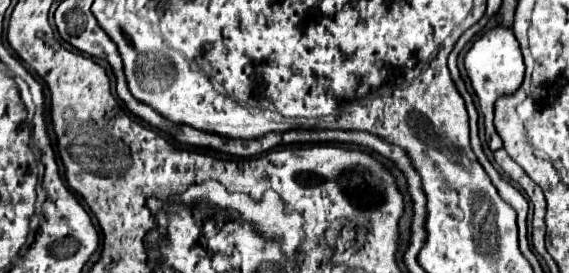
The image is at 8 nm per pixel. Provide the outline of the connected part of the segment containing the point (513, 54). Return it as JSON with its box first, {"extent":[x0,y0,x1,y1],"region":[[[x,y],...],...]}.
{"extent":[464,28,524,152],"region":[[[494,28],[488,30],[482,38],[478,38],[472,48],[468,50],[466,58],[464,58],[464,68],[466,74],[470,78],[470,84],[478,96],[480,102],[480,110],[484,114],[484,124],[486,124],[486,144],[492,152],[502,148],[502,138],[498,136],[492,120],[494,120],[494,102],[500,96],[508,96],[514,94],[524,78],[524,62],[522,62],[522,54],[520,54],[520,46],[518,40],[514,38],[514,32],[510,28]]]}

